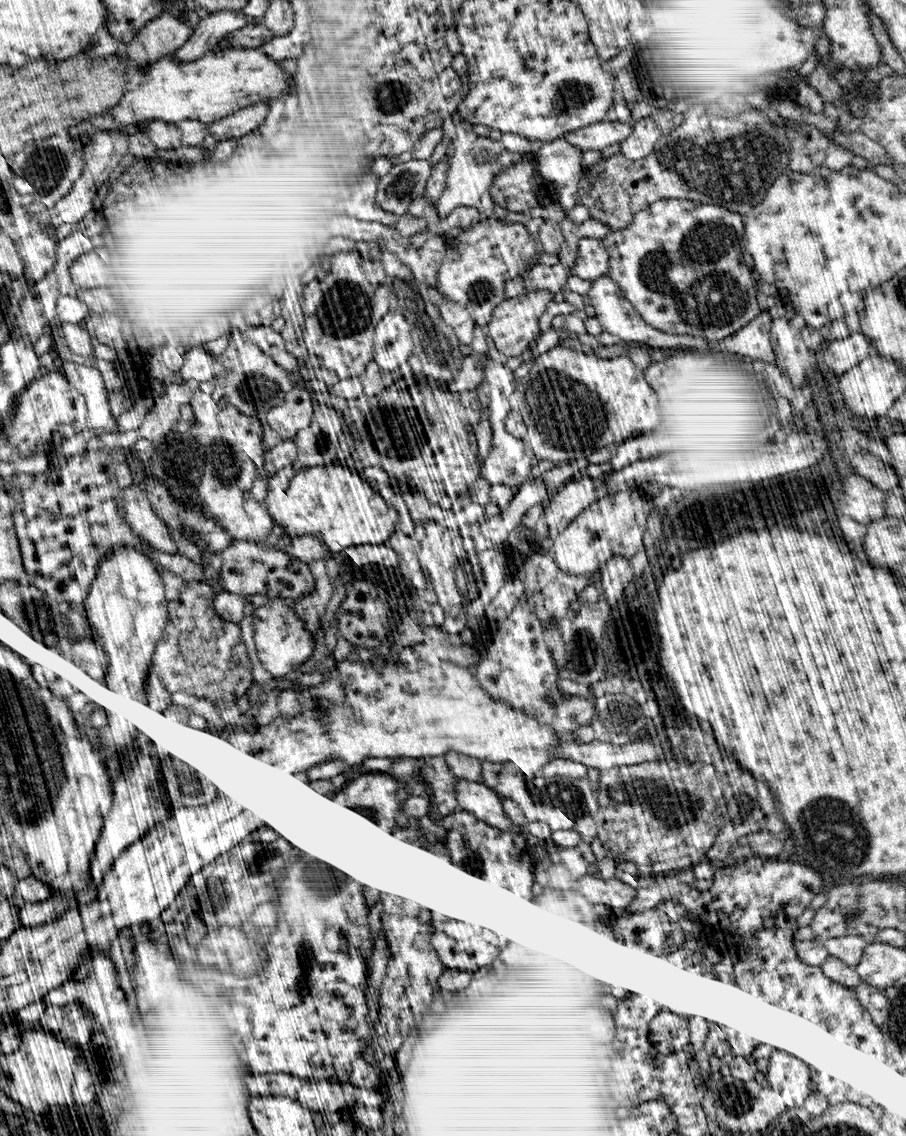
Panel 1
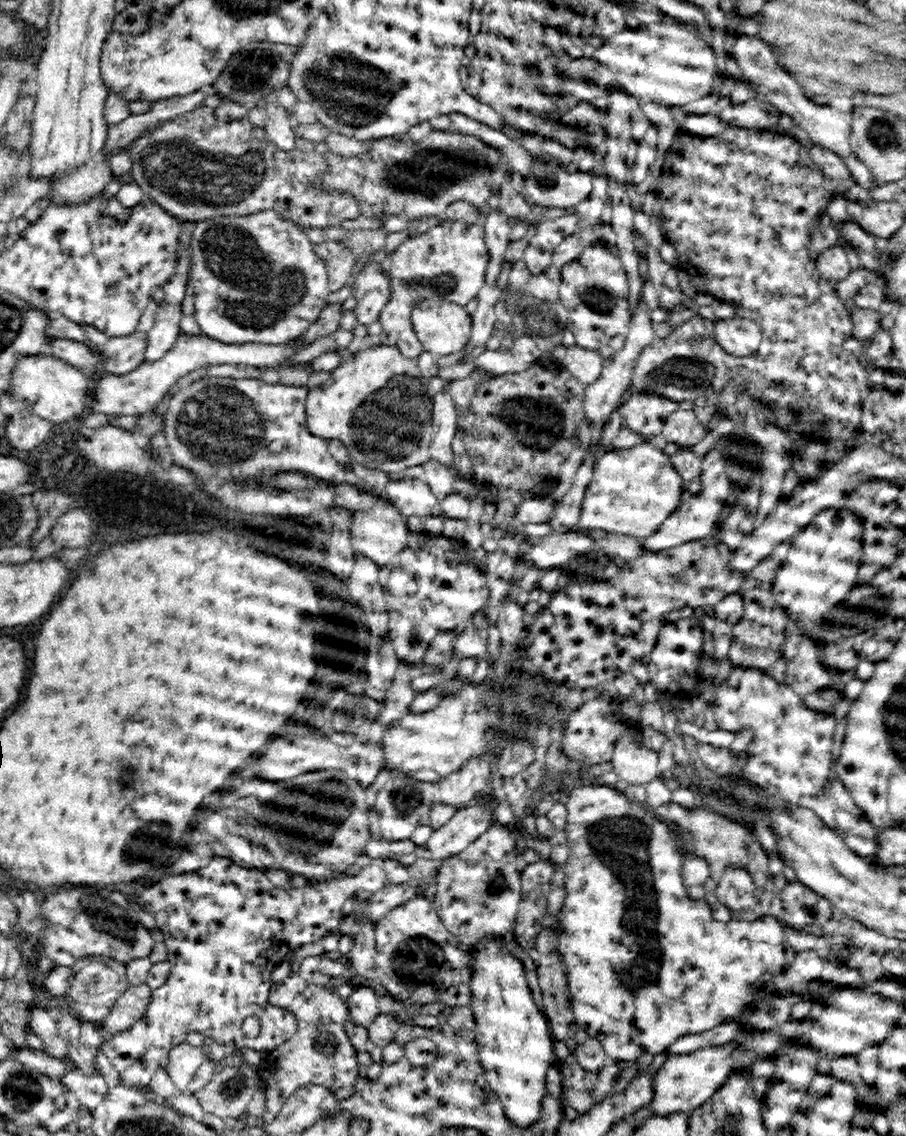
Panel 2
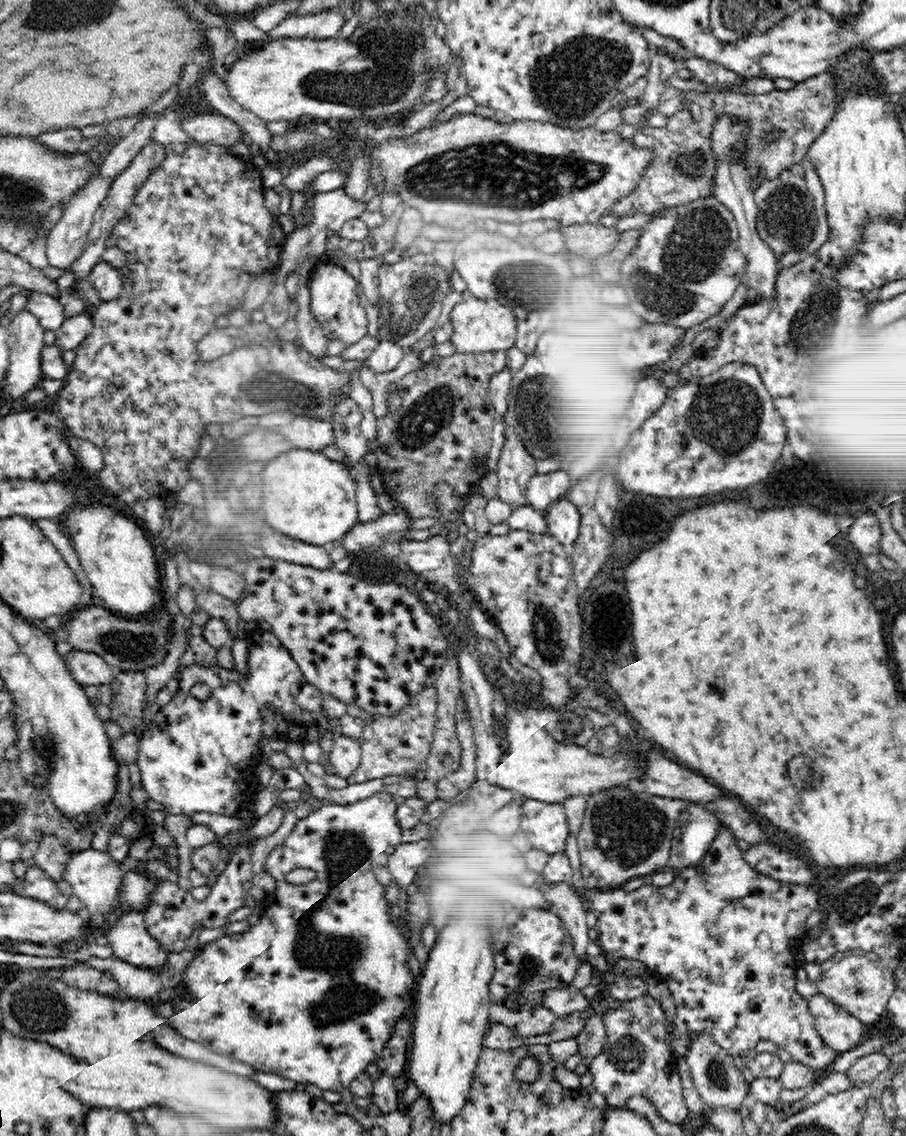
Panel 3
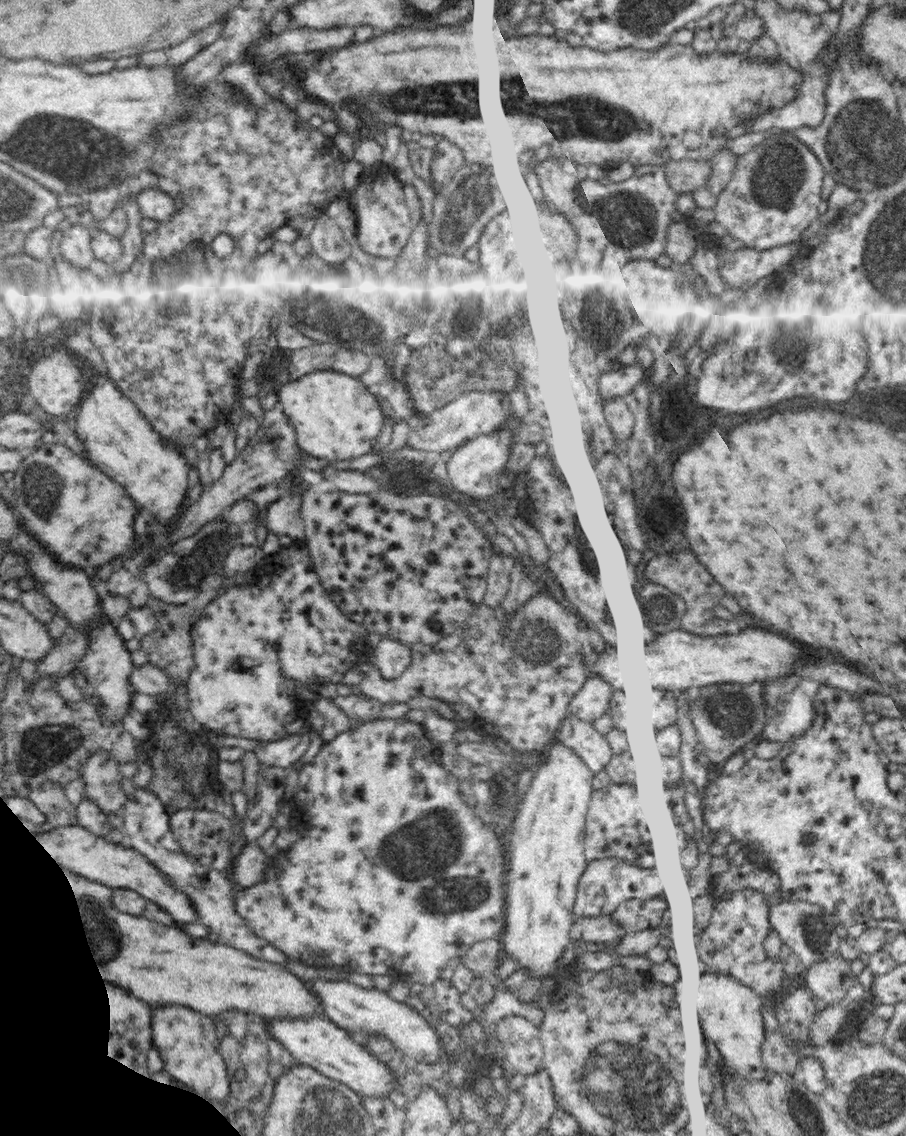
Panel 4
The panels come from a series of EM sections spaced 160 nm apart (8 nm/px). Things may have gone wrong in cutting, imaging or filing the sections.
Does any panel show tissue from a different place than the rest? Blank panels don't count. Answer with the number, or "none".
none

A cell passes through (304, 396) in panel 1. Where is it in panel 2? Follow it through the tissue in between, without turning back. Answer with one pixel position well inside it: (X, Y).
(646, 413)

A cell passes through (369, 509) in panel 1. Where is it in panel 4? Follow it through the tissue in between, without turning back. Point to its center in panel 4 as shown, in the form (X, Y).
(334, 418)

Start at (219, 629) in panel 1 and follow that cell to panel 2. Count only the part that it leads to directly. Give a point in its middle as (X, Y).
(758, 640)

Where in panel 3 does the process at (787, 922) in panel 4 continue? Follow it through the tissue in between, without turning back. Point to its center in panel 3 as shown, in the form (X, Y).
(721, 1085)

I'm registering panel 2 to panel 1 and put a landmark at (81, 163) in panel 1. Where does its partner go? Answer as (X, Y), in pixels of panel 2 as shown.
(853, 141)

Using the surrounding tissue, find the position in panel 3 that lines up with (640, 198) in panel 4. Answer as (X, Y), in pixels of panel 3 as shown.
(555, 266)

